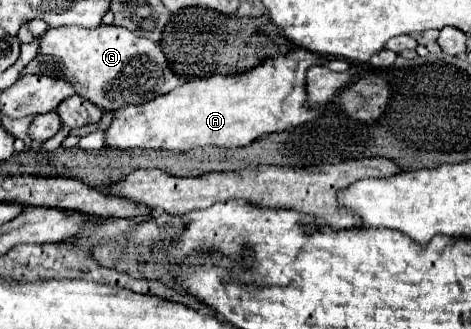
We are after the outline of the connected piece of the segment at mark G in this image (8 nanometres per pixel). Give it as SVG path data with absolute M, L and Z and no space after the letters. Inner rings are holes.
M98 25L94 29L82 29L82 27L48 29L42 35L40 55L20 71L20 77L24 77L24 75L46 75L46 77L66 79L74 85L78 95L90 99L92 103L96 103L104 111L118 111L118 109L122 109L130 103L136 103L136 105L138 103L148 103L148 101L152 101L160 95L170 93L172 89L176 89L178 85L188 81L188 77L176 75L168 67L168 59L162 53L158 43L154 43L146 37L138 37L130 29L122 29L122 27L116 27L116 25Z

